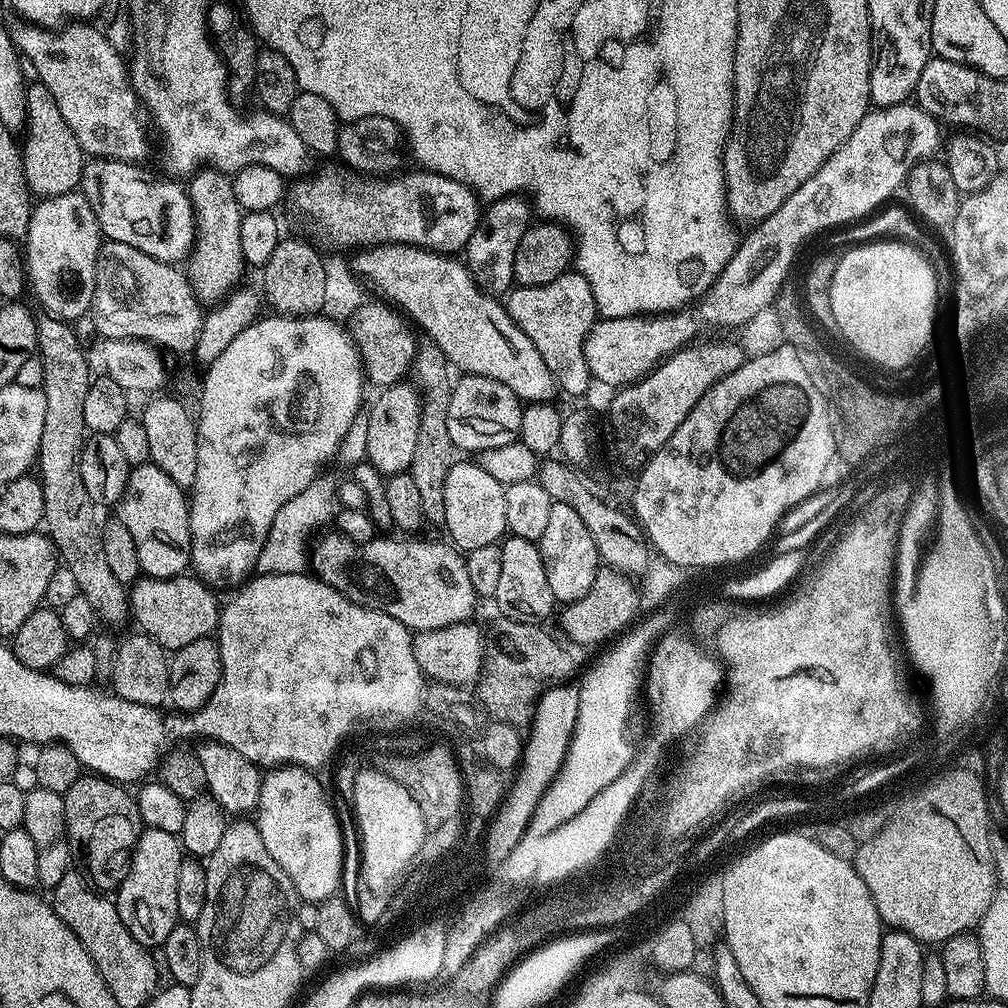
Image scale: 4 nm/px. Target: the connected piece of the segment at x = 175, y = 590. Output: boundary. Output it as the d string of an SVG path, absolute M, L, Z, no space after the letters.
M192 574L165 580L141 578L130 590L130 616L136 619L140 627L137 629L143 635L154 638L154 642L166 650L190 646L190 642L198 642L198 638L212 636L220 622L221 601L216 601L215 594L207 587L211 588Z

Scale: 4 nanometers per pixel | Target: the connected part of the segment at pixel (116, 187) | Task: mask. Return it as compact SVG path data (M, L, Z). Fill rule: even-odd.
M92 158L84 165L79 187L98 218L101 233L108 240L126 242L126 246L134 246L134 250L142 250L142 254L150 254L150 258L173 266L179 265L179 260L184 262L189 259L196 242L196 213L183 183L180 185L172 180L163 180L162 177L147 172L139 163L127 164L124 160Z

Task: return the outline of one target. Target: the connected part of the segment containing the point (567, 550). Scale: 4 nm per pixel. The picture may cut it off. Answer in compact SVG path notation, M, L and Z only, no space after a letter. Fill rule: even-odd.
M555 502L550 506L550 518L538 547L542 554L542 566L546 566L550 594L554 594L554 598L561 605L582 598L582 594L586 594L586 590L594 586L594 578L602 568L598 548L582 522L581 516L571 506Z

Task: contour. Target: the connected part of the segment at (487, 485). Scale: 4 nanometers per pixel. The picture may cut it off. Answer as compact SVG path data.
M453 463L450 474L446 474L446 536L461 553L467 554L479 550L482 546L497 543L508 532L506 522L506 498L504 497L505 485L499 484L486 470L482 470L479 463L460 464Z

